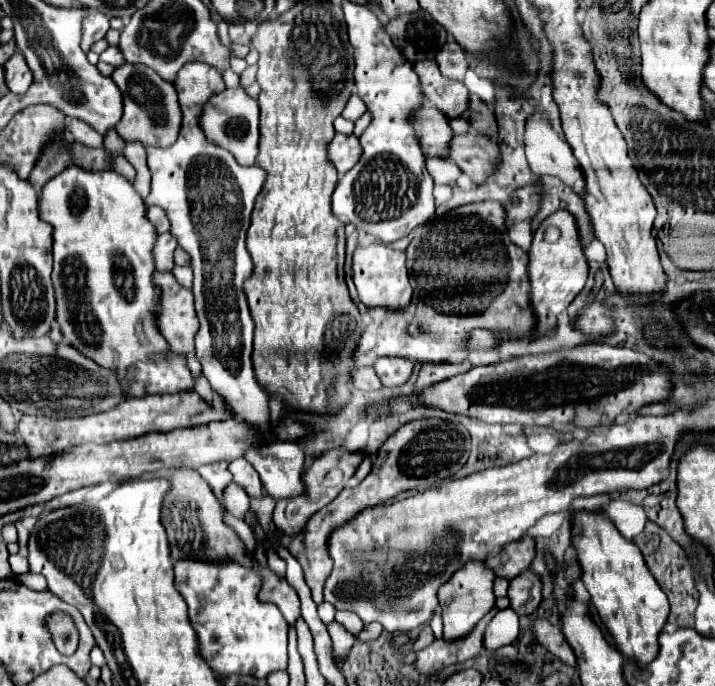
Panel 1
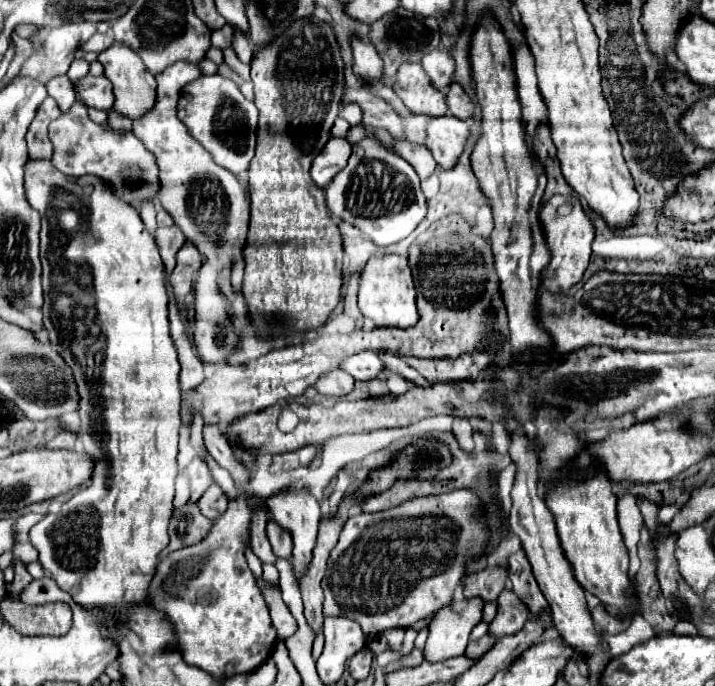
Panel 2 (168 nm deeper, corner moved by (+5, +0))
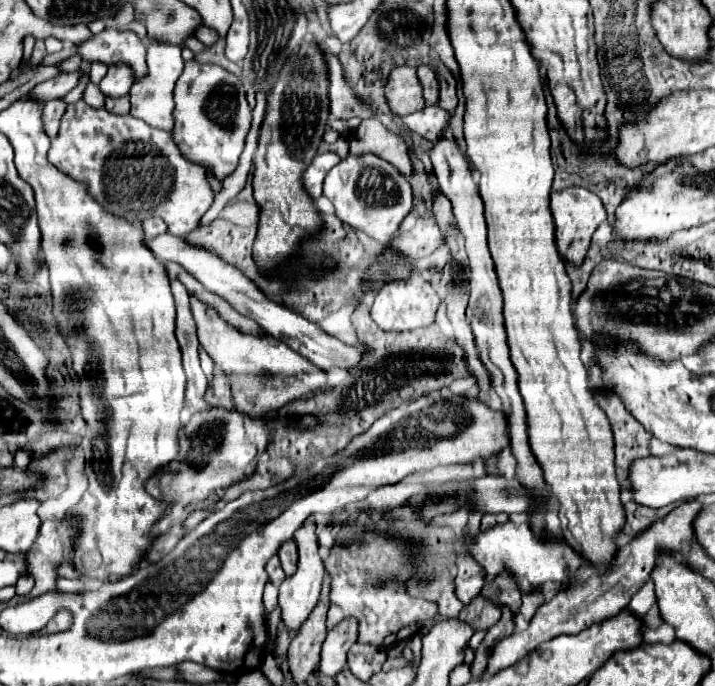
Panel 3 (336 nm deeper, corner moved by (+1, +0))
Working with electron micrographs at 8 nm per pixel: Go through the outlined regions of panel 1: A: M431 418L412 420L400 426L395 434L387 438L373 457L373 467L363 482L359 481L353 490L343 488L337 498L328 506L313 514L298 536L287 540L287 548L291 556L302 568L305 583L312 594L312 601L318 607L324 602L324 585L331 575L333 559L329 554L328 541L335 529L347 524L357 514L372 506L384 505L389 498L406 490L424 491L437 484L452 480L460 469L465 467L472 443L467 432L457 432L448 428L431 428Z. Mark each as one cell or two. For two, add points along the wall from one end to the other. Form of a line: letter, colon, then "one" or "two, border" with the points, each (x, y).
A: one

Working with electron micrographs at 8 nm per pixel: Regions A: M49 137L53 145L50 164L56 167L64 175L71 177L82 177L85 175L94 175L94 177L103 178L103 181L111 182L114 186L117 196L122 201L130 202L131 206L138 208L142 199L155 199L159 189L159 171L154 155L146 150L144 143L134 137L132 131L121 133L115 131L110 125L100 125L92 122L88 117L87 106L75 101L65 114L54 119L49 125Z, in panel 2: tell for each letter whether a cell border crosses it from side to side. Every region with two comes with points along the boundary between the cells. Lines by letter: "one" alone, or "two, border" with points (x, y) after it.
A: one

